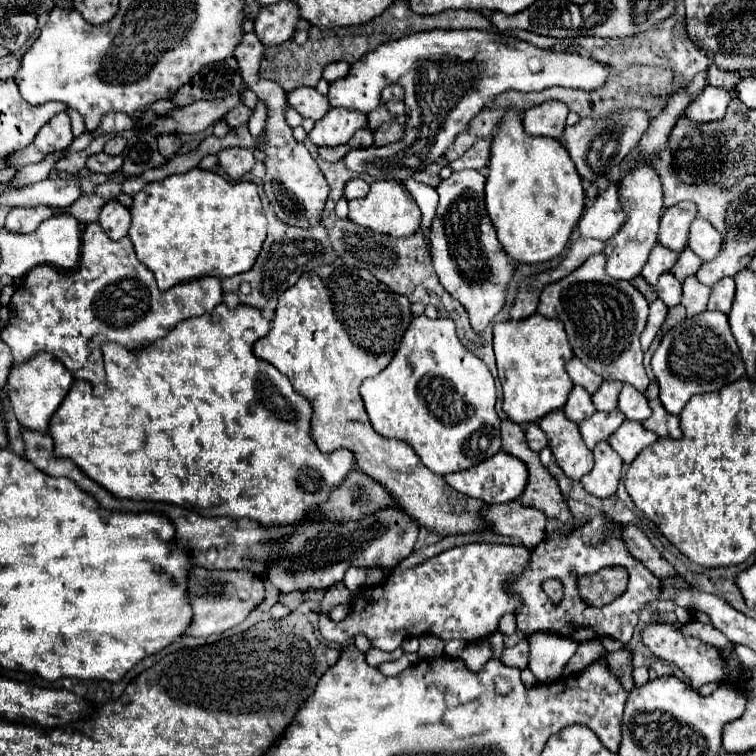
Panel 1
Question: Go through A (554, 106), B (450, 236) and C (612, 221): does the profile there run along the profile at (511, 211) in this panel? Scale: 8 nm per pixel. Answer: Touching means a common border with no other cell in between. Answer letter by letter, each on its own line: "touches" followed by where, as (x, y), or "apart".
A: touches (536, 135)
B: touches (493, 223)
C: touches (580, 218)

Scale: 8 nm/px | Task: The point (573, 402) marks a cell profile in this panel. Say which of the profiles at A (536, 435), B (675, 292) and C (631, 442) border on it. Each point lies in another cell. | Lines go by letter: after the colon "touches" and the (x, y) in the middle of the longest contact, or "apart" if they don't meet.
A: apart
B: apart
C: apart

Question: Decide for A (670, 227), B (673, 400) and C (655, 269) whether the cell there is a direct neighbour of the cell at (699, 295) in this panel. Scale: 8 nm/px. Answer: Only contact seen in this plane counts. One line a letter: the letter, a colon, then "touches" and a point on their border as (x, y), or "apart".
A: apart
B: touches (697, 314)
C: apart

